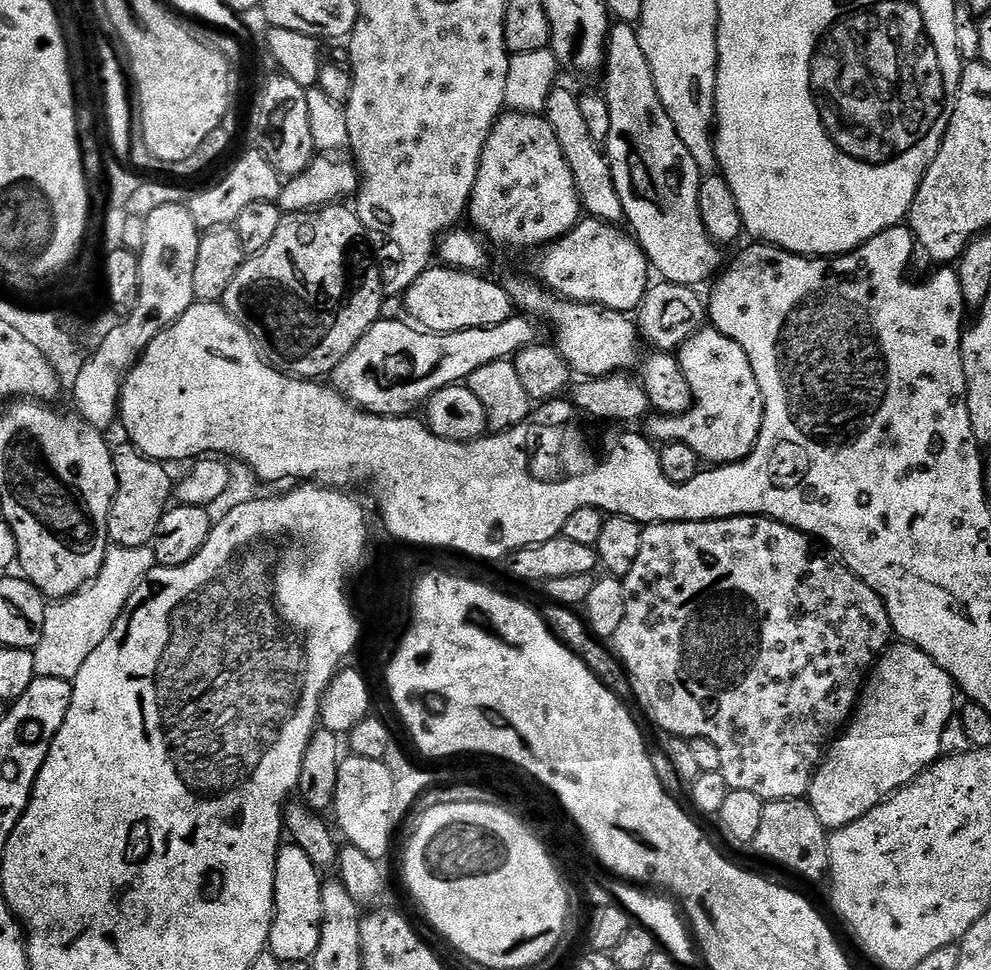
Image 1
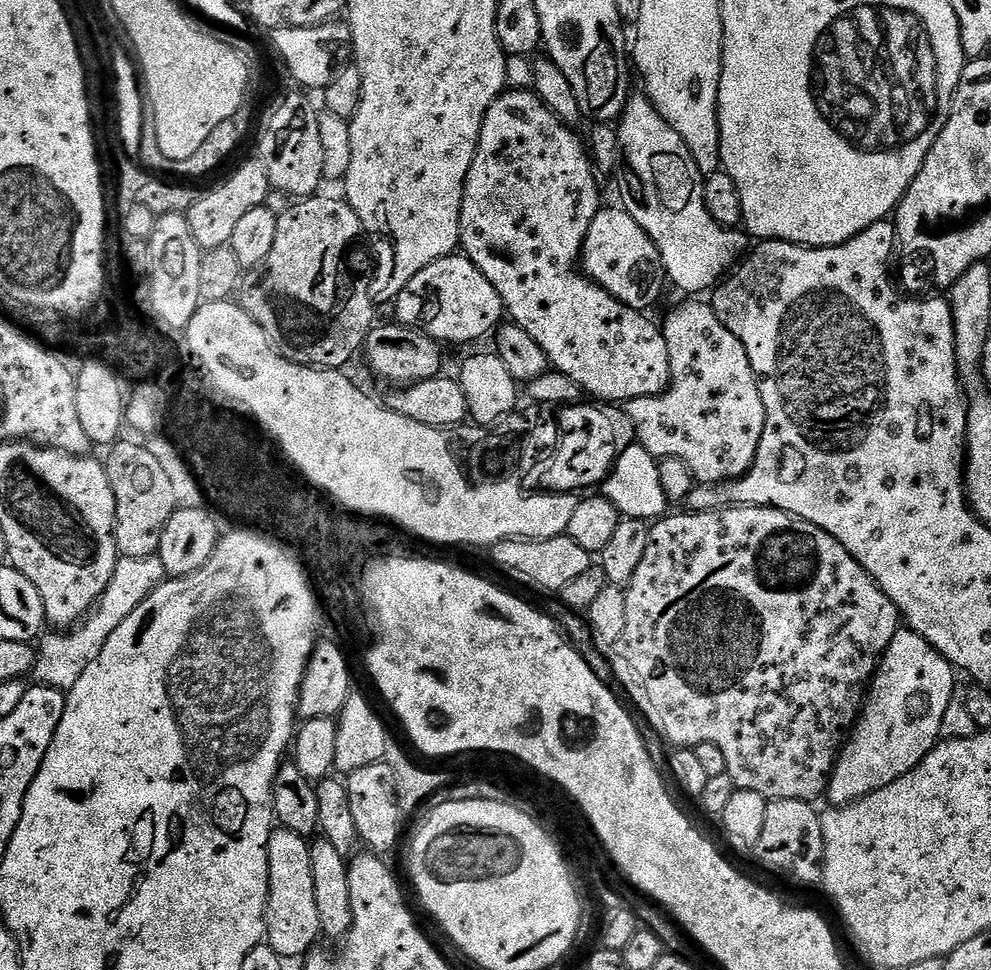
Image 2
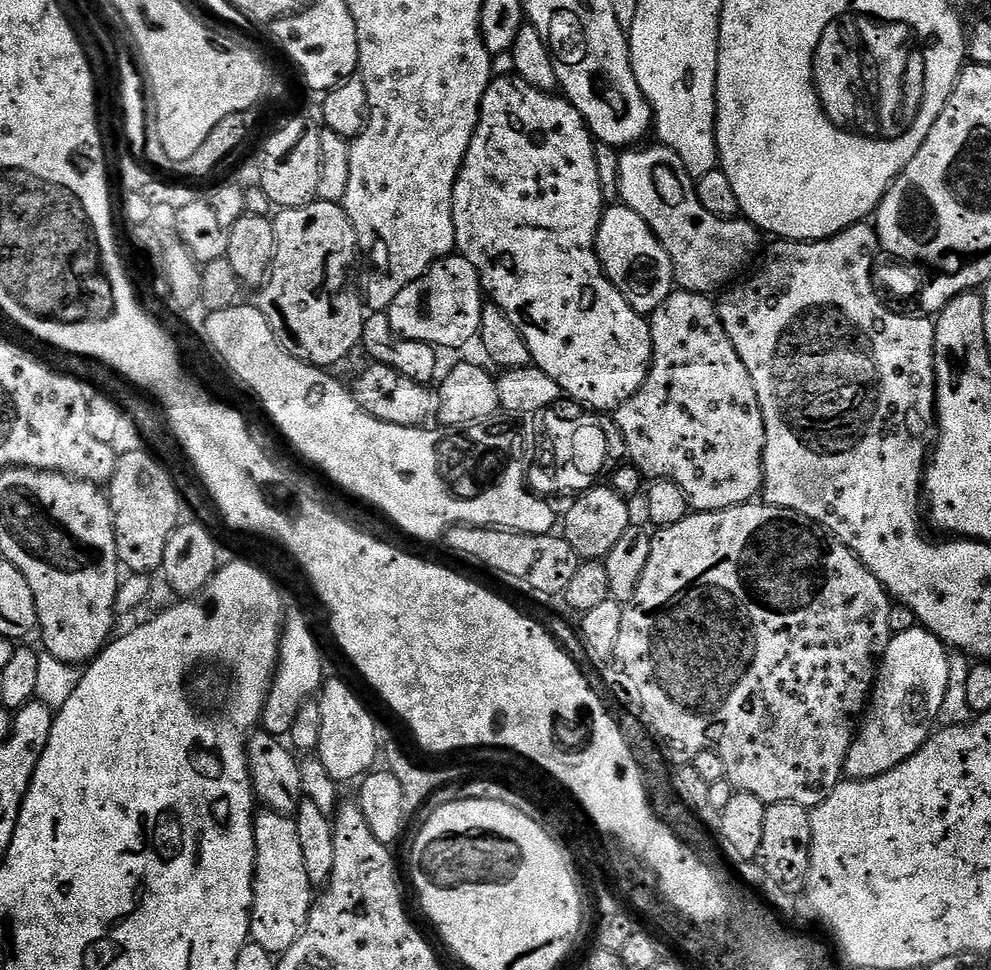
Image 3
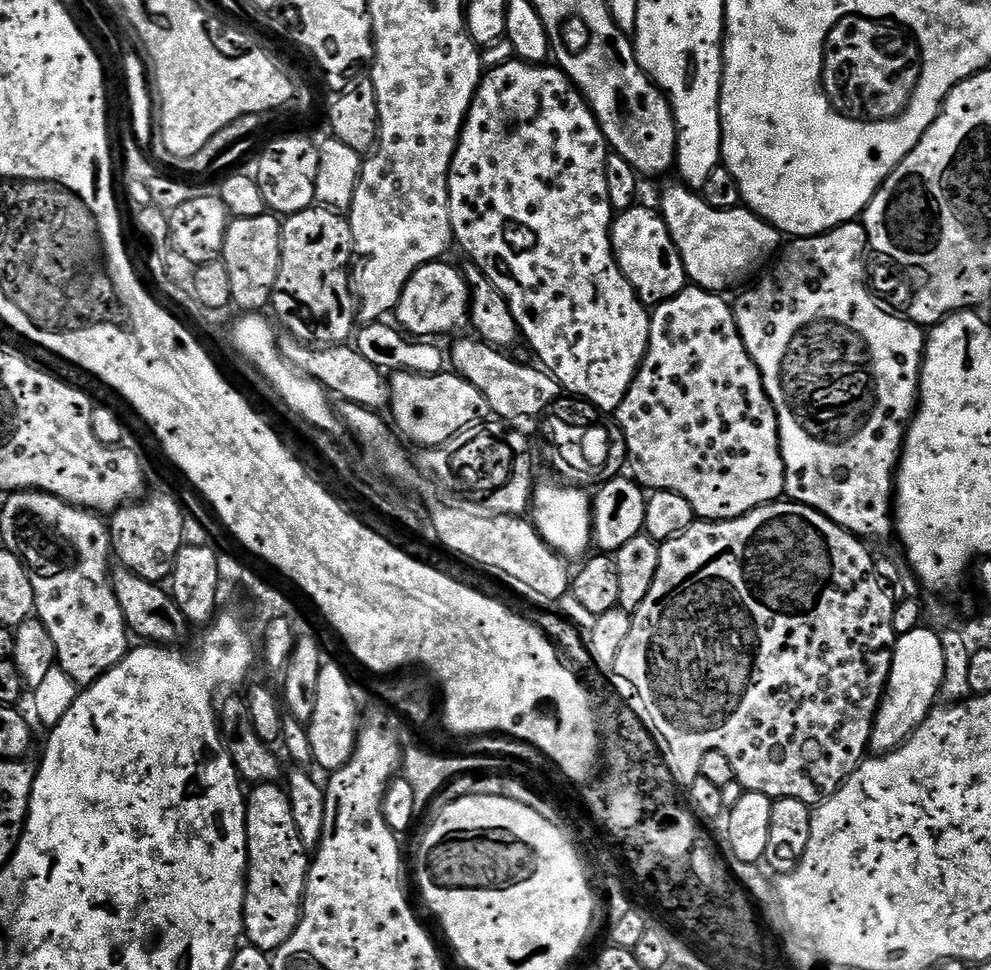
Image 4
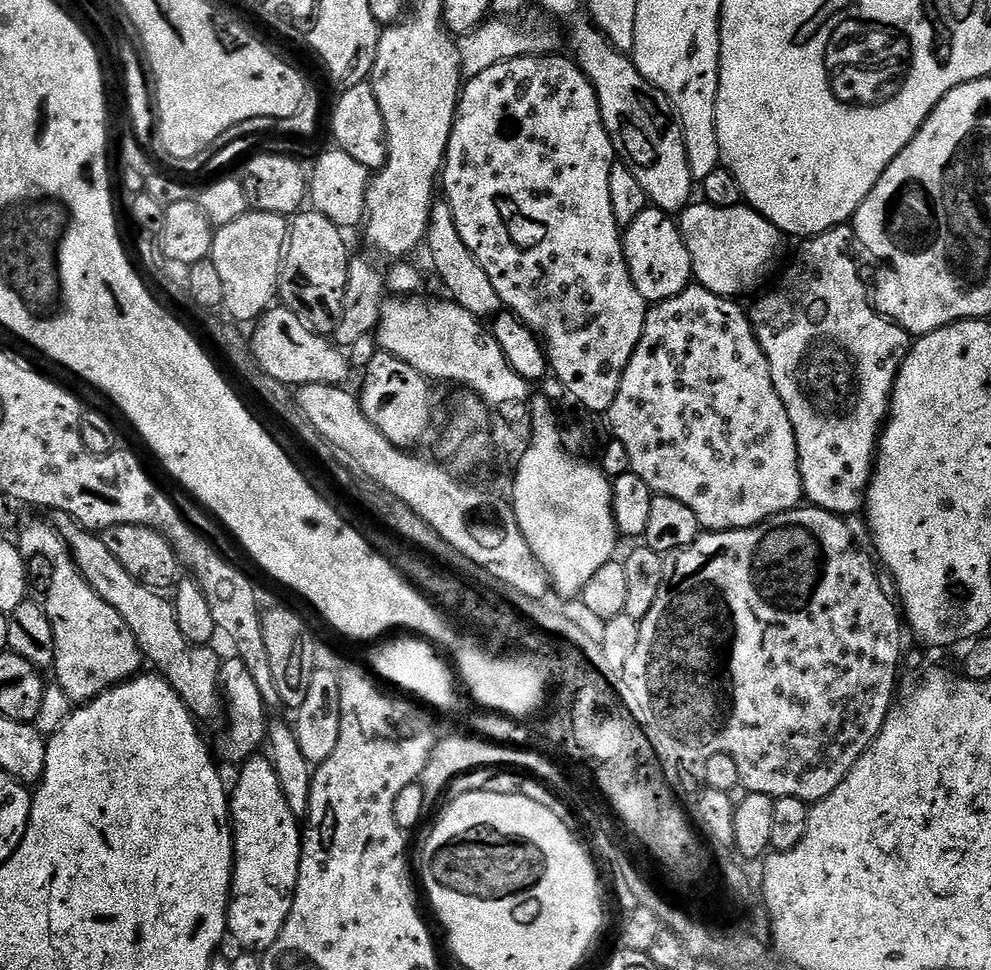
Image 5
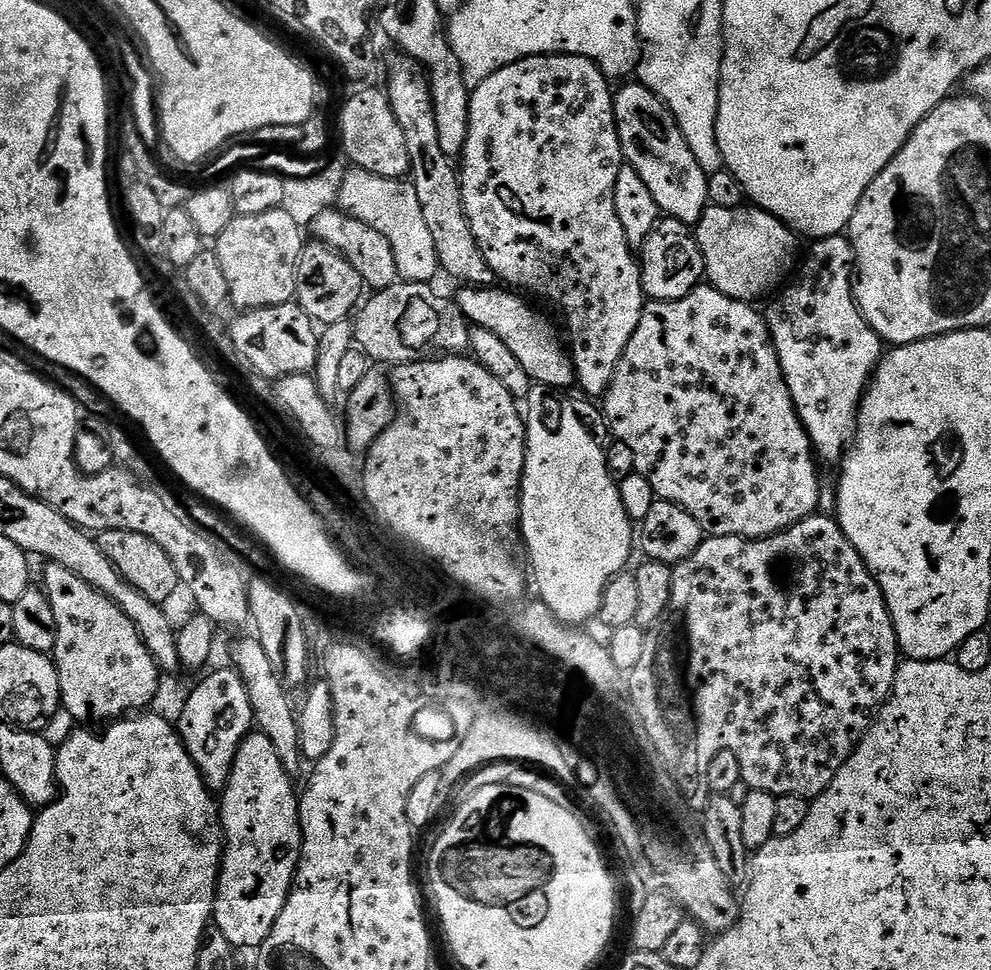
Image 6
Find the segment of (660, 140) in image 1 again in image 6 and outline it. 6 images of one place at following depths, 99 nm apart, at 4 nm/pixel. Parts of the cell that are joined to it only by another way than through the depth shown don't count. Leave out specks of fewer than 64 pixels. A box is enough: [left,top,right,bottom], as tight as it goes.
[694,206,797,302]

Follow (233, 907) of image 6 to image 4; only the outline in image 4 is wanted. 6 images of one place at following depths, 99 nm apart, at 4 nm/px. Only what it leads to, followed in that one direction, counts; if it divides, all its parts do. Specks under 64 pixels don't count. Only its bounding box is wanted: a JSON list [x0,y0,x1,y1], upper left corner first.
[244,783,310,954]

